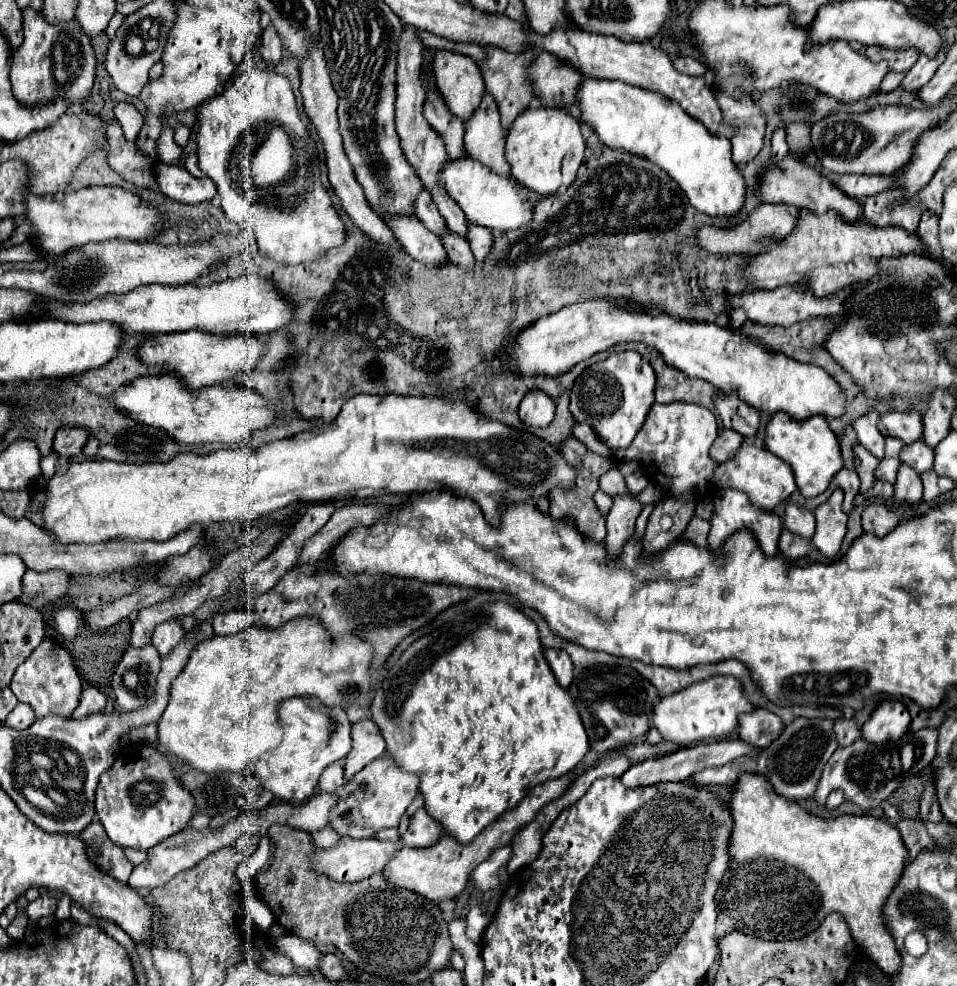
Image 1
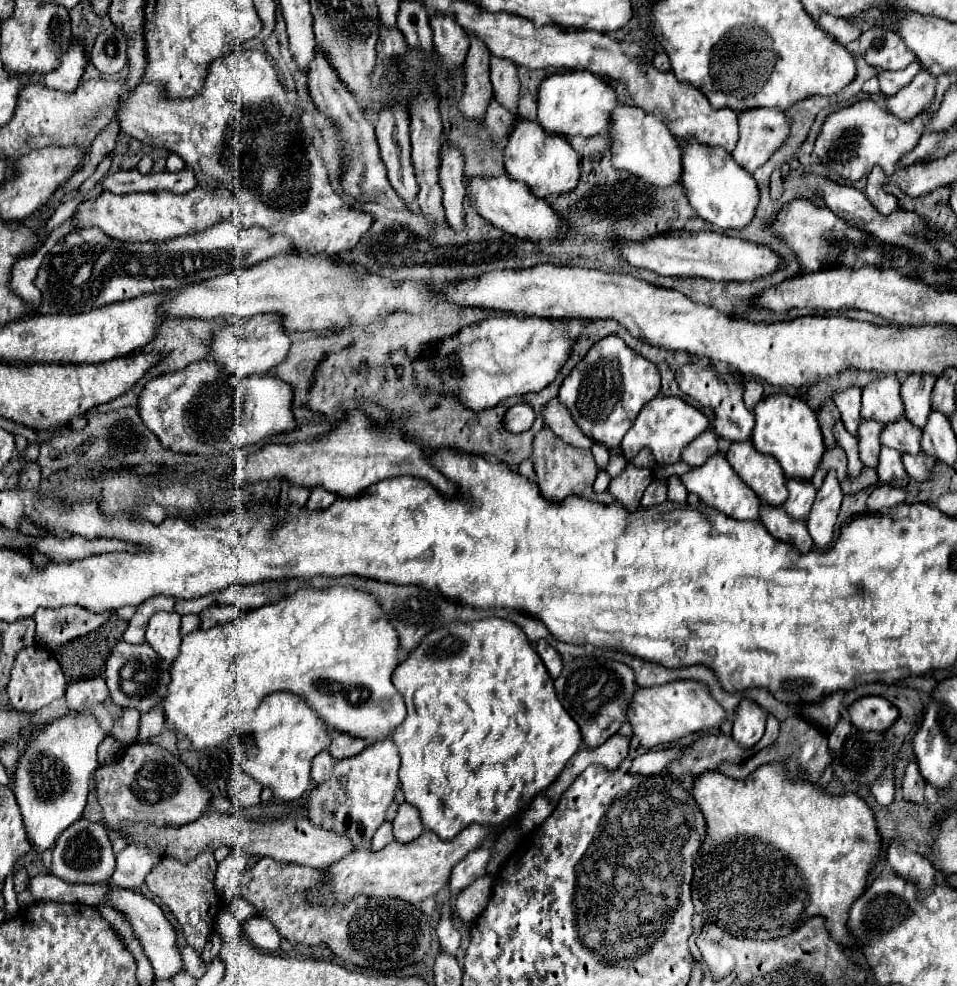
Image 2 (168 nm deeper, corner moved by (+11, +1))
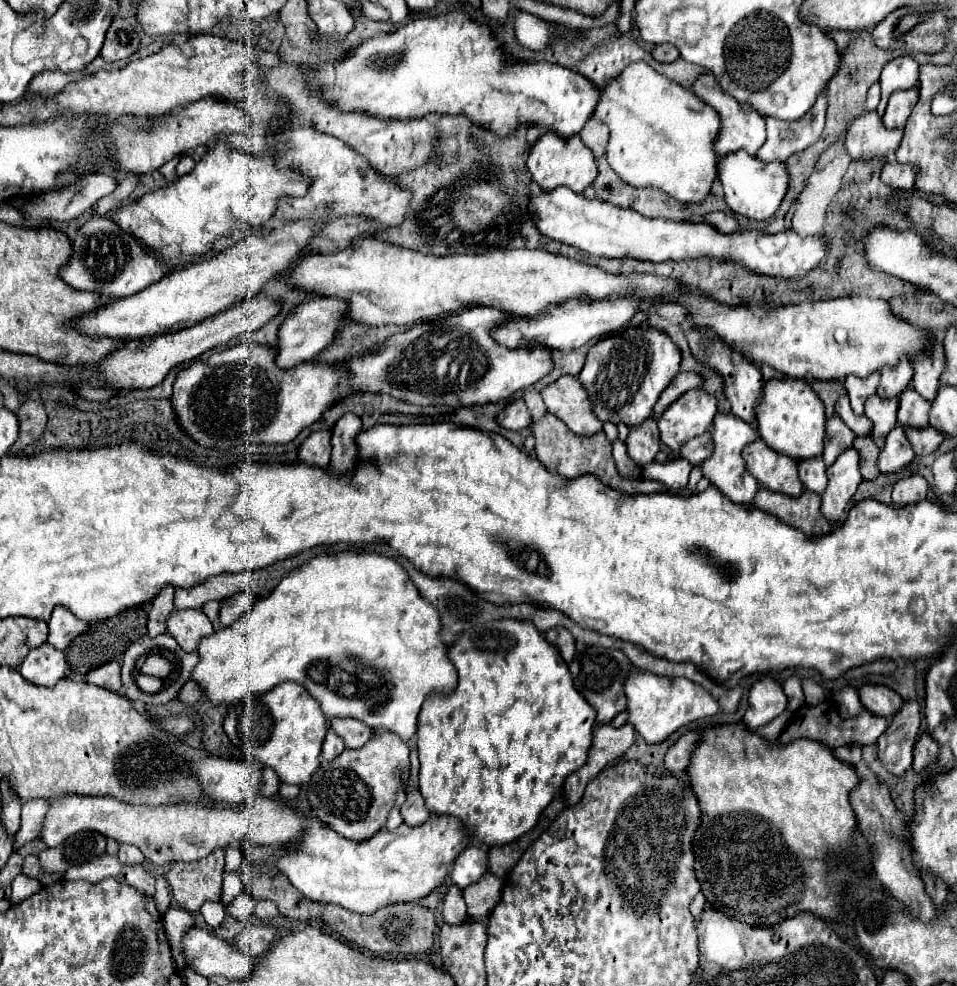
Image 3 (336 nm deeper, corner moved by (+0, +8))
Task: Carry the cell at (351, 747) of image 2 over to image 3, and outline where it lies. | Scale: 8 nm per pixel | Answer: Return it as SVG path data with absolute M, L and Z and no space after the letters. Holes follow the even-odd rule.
M333 718L331 728L345 740L347 748L361 748L373 736L373 730L355 718Z

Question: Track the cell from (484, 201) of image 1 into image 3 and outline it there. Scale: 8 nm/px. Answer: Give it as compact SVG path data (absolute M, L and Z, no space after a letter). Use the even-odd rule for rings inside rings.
M557 188L553 192L543 192L531 196L531 206L535 224L543 236L575 246L587 254L603 258L637 258L651 262L665 260L689 260L689 258L715 258L733 260L757 274L793 278L807 274L825 262L829 244L823 236L799 236L793 230L763 234L763 232L743 232L743 234L721 234L713 226L699 222L673 222L665 218L645 218L631 208L613 206L603 200L589 200L575 194L569 188Z

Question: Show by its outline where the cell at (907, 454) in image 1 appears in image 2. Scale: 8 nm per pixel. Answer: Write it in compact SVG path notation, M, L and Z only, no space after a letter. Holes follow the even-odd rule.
M904 417L898 419L898 423L890 423L890 427L884 427L880 435L882 445L896 449L900 453L910 453L910 455L922 453L920 439L922 439L922 431Z

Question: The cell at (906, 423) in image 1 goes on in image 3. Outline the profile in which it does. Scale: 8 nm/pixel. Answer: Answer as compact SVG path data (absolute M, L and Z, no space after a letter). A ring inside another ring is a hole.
M903 356L895 366L887 366L881 368L881 380L879 380L879 388L877 394L883 398L893 398L899 392L903 392L913 376L913 368L911 362Z

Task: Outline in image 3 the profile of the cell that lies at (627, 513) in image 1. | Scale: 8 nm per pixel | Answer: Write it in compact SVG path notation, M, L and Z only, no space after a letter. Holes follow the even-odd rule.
M647 418L639 426L629 428L629 436L625 440L629 456L635 460L637 466L645 466L655 460L655 454L659 452L659 428L653 418Z

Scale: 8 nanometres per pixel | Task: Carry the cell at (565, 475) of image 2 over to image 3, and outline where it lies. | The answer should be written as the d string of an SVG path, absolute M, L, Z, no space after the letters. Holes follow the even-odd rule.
M545 414L539 422L531 424L531 432L535 436L535 454L537 460L543 462L545 468L549 468L551 472L563 474L565 478L575 478L581 474L595 474L603 484L611 486L617 492L623 494L641 494L641 492L661 492L661 482L657 480L647 480L647 478L625 478L619 476L617 466L613 462L613 454L611 454L611 442L607 440L605 432L597 432L593 436L577 436L575 432L571 432L557 416L553 414Z

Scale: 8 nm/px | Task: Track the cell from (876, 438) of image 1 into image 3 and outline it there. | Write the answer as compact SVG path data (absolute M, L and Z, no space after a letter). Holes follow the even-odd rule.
M873 372L867 378L857 378L857 376L845 378L845 388L847 388L847 396L851 400L851 408L857 414L863 414L865 400L867 400L867 396L871 396L877 390L877 384L879 384L879 372Z

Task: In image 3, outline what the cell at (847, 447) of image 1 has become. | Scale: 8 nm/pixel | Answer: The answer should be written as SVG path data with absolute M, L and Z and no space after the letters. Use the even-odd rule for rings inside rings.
M813 380L813 382L811 382L811 388L813 388L813 390L819 394L819 398L823 400L827 416L833 416L833 414L835 414L833 406L835 406L835 402L837 402L837 396L845 394L845 384L843 384L843 380L831 380L831 382L817 382L817 380Z

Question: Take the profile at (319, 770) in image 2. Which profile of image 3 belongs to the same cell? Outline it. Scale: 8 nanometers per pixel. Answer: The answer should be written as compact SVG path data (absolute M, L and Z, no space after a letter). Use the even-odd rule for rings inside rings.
M329 730L327 736L325 736L325 742L323 742L321 758L323 758L325 762L329 762L329 760L337 758L343 750L345 750L345 742L341 740L341 736L337 736L333 730Z

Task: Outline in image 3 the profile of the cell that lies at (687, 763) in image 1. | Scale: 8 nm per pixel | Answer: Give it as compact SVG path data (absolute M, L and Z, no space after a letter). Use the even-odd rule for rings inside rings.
M793 674L789 676L785 682L783 682L783 688L785 688L785 694L789 698L789 710L795 710L795 708L801 708L803 704L803 692L801 692L801 676L799 674Z

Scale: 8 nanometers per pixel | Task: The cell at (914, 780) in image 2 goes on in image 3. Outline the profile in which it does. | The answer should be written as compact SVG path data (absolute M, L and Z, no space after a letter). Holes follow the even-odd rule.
M923 732L913 750L913 756L915 756L913 770L921 772L923 768L931 766L937 760L937 754L939 754L939 744L933 740L933 736L929 732Z

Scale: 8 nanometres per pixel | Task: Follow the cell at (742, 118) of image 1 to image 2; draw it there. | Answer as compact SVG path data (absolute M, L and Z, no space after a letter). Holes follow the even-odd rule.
M754 107L740 111L738 127L740 139L732 157L748 173L766 163L788 137L788 121L778 109Z

